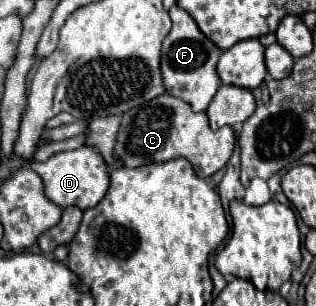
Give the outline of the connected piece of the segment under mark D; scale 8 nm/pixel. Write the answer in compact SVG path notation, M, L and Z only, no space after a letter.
M86 144L76 148L76 150L58 152L42 164L32 162L32 168L44 180L46 196L62 208L66 208L66 206L78 206L80 210L94 208L104 198L104 194L110 186L110 174L108 174L108 168L106 168L106 162L104 162L102 154L96 148L86 146Z

